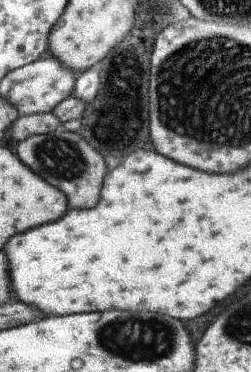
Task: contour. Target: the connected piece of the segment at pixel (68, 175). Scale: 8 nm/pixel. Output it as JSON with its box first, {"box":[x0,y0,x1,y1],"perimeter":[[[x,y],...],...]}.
{"box":[16,125,107,209],"perimeter":[[[61,125],[49,134],[38,134],[17,142],[16,146],[18,159],[53,187],[59,187],[67,195],[69,207],[89,209],[97,205],[97,193],[101,193],[107,164],[101,153],[93,149],[79,133],[66,131]]]}

